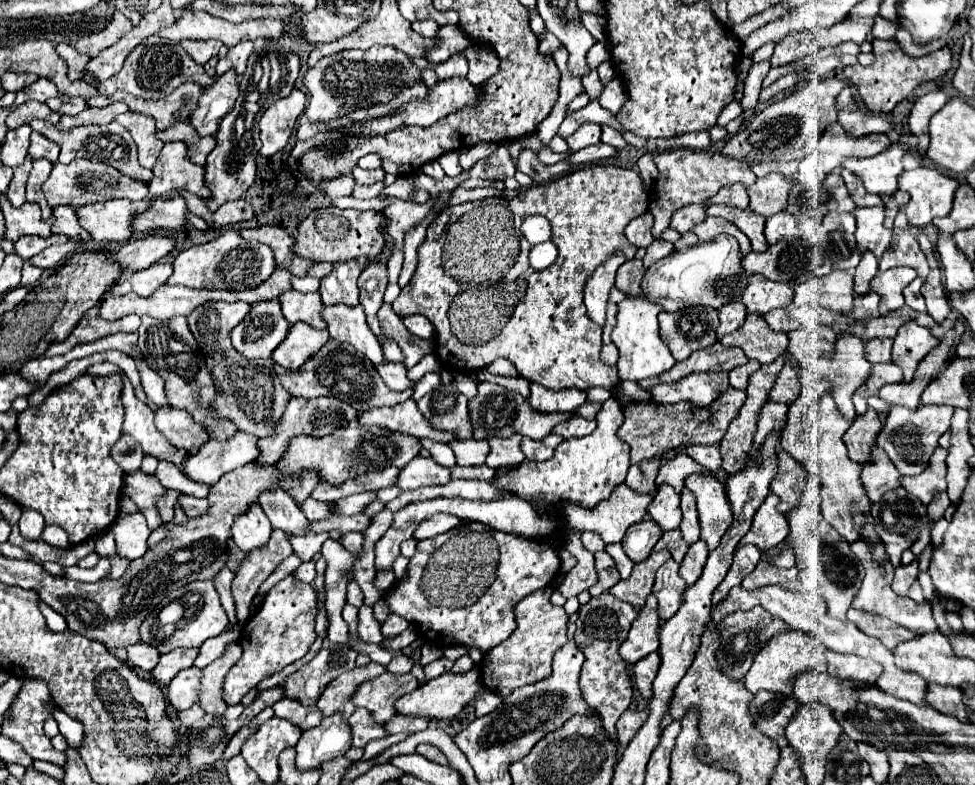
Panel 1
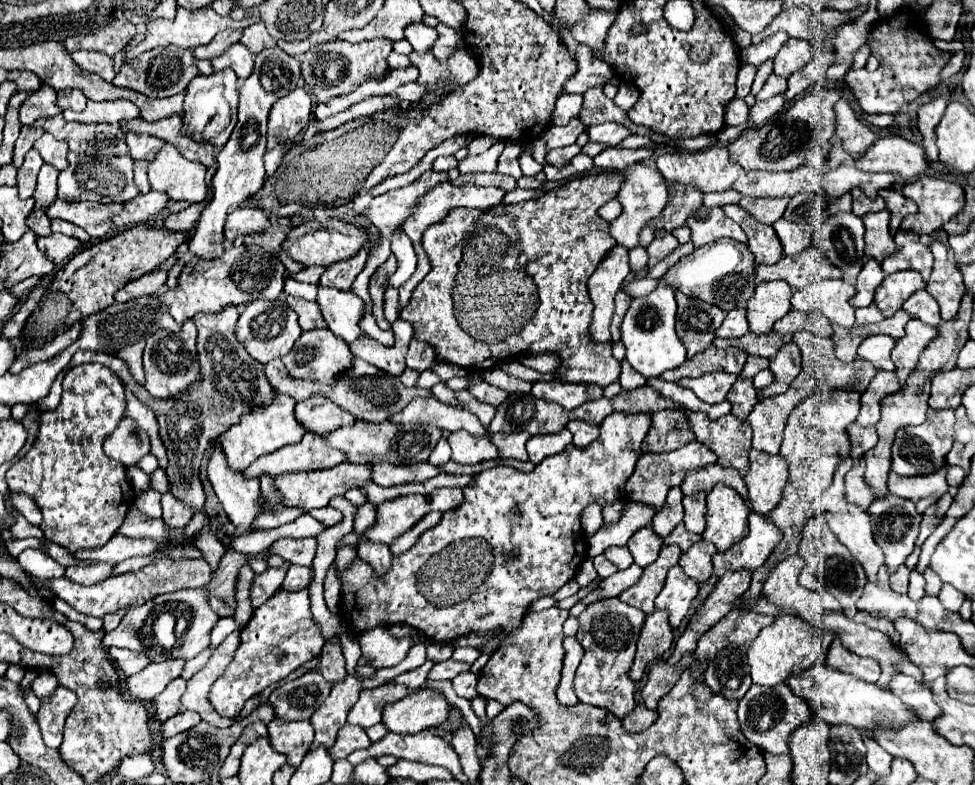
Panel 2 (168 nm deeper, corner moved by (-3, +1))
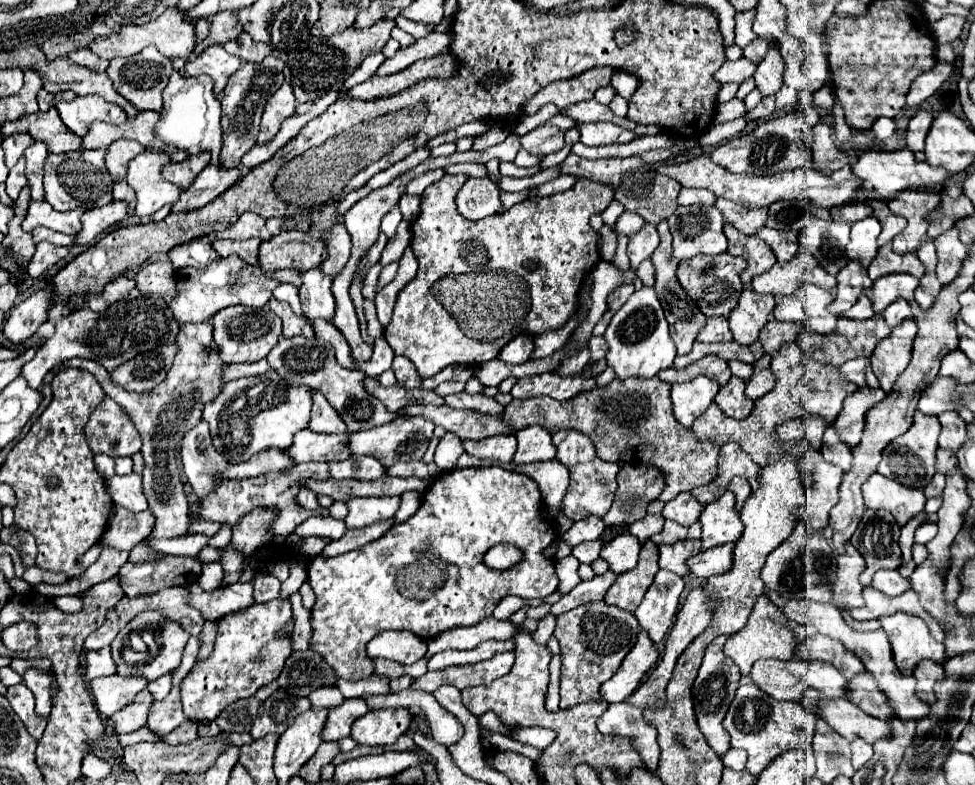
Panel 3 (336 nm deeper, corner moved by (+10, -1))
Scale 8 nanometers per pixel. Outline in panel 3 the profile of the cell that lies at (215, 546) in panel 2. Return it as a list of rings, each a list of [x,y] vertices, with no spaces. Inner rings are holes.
[[[185,323],[181,325],[181,331],[177,335],[177,355],[173,359],[171,371],[167,373],[167,379],[159,383],[159,387],[153,387],[149,393],[129,393],[123,391],[119,385],[113,385],[109,381],[109,373],[105,367],[91,359],[67,359],[65,367],[77,367],[89,371],[111,399],[115,399],[123,409],[127,409],[129,417],[133,419],[141,439],[143,439],[143,493],[147,497],[149,509],[155,515],[155,527],[151,531],[153,539],[173,539],[187,535],[189,527],[189,503],[183,493],[183,483],[179,477],[179,441],[185,431],[195,427],[199,423],[203,407],[207,401],[215,399],[221,393],[221,369],[225,363],[219,359],[219,349],[215,341],[211,339],[213,327],[211,323]]]

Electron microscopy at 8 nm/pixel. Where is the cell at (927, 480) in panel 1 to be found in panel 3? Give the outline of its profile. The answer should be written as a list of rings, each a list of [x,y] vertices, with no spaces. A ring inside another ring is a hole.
[[[873,473],[865,481],[863,497],[865,509],[874,511],[885,509],[895,517],[895,521],[901,527],[907,525],[925,507],[925,495],[921,489],[903,487],[893,479],[881,477],[879,473]]]

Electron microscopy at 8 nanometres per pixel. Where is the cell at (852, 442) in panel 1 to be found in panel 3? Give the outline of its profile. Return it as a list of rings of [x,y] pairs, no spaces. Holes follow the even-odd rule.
[[[827,427],[823,433],[823,451],[825,451],[825,459],[837,467],[841,467],[843,471],[847,471],[851,467],[851,447],[847,447],[845,443],[841,443],[835,437],[835,429]]]

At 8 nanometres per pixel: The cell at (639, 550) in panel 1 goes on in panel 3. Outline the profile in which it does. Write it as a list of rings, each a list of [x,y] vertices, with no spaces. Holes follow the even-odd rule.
[[[625,533],[625,535],[617,535],[615,539],[611,539],[603,547],[599,557],[609,563],[609,571],[613,571],[615,575],[621,575],[637,565],[639,549],[641,549],[639,541],[633,535]]]

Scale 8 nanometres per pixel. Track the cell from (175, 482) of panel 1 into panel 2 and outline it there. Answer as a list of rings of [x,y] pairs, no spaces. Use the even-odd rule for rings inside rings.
[[[156,469],[156,471],[150,475],[150,481],[152,481],[150,489],[158,489],[160,493],[170,491],[170,481],[168,481],[168,477],[166,477],[166,471],[164,471],[164,469]]]

